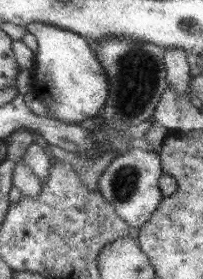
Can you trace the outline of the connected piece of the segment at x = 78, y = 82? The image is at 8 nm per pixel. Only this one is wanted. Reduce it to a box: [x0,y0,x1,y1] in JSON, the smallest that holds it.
[24,22,108,125]

